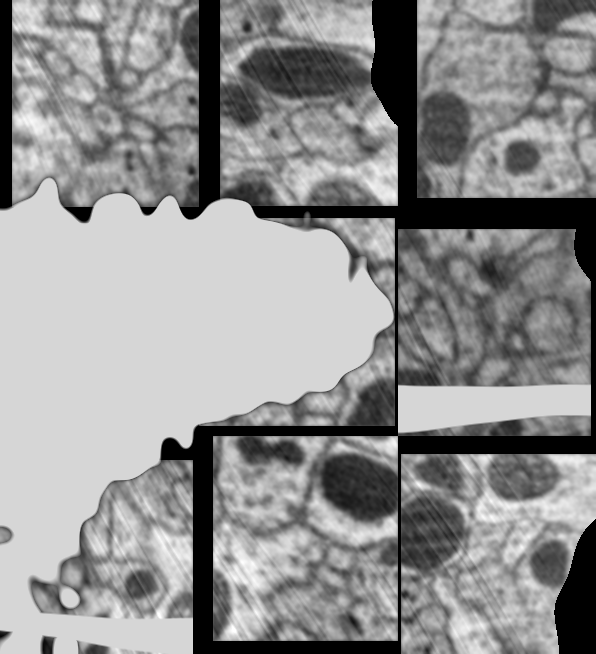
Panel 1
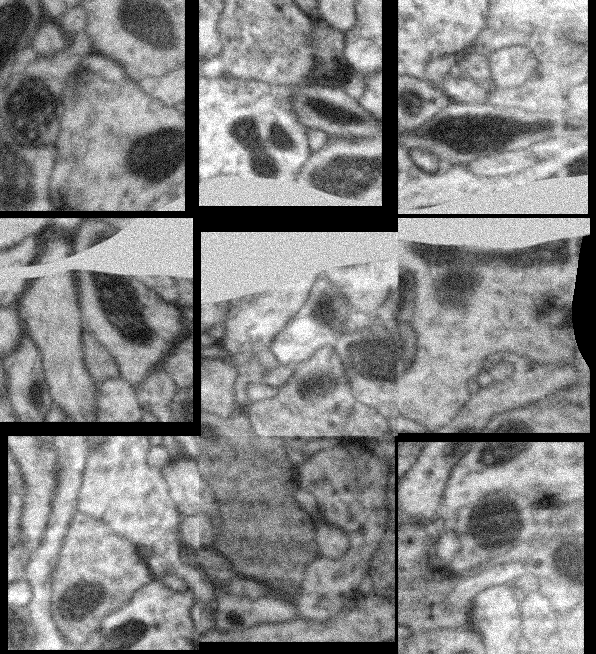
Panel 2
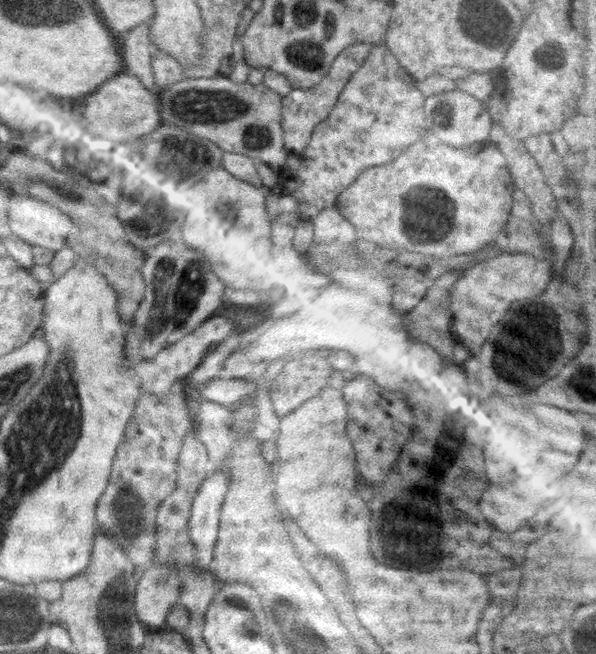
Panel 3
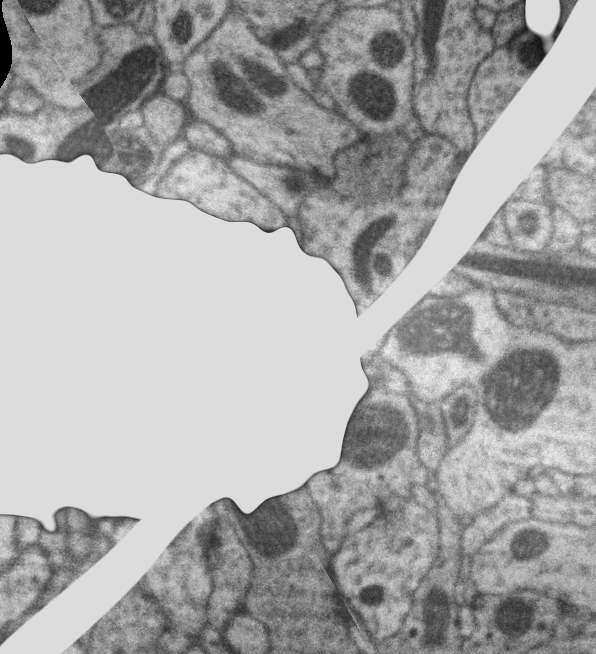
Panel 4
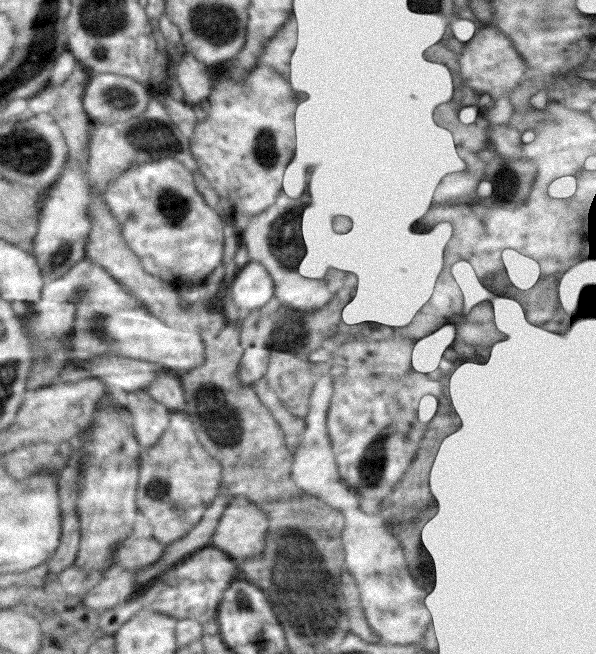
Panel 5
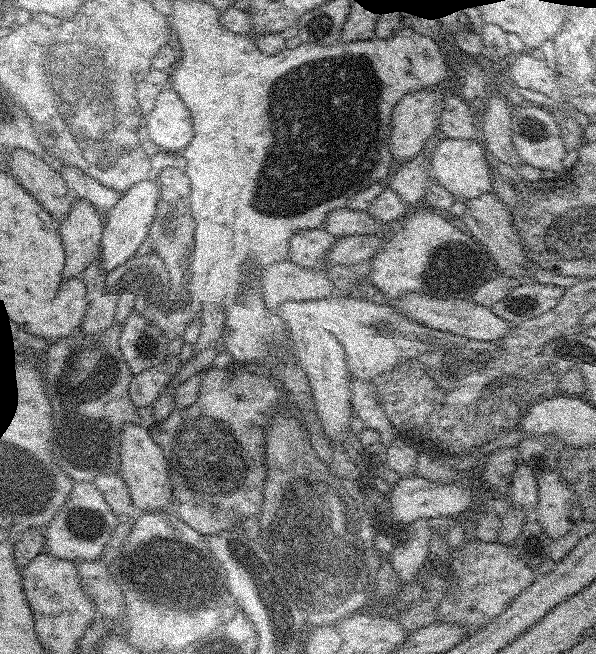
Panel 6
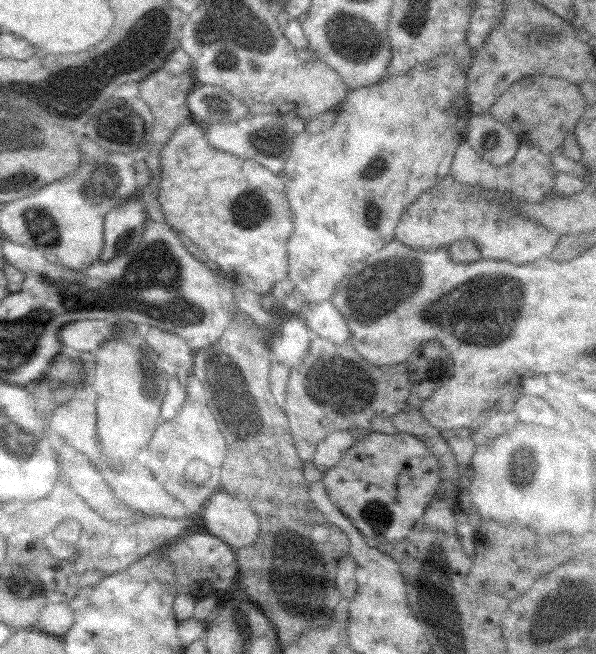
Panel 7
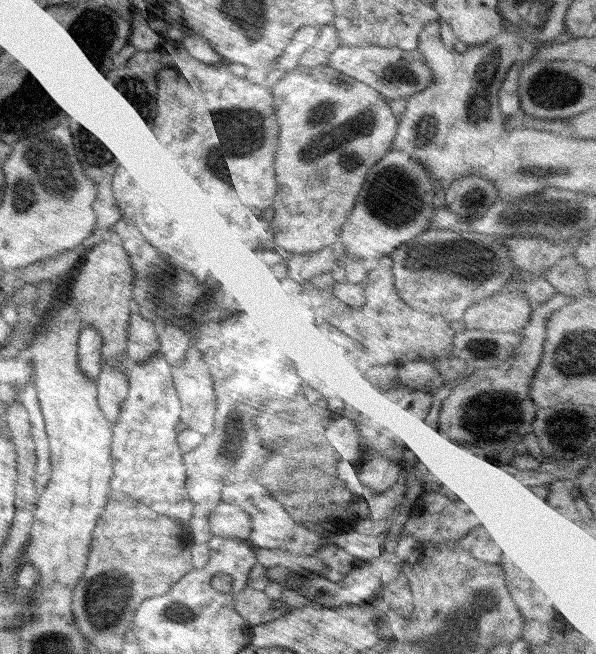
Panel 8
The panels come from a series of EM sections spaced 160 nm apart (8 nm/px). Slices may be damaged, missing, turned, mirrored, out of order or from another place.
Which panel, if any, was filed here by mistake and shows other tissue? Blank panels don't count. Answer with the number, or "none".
6

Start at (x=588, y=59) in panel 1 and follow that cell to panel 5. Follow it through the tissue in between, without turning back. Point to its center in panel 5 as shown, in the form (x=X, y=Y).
(x=240, y=535)

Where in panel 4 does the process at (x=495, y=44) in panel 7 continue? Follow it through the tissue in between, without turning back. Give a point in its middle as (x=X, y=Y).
(x=507, y=24)

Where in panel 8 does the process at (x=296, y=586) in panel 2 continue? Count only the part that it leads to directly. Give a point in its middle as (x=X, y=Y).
(x=302, y=471)

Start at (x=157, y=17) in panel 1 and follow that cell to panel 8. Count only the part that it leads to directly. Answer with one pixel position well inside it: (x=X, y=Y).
(x=382, y=474)

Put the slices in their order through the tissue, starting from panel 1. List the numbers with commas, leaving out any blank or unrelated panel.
1, 8, 2, 4, 7, 5, 3

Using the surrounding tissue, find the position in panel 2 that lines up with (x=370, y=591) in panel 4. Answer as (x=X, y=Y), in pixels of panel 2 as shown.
(x=346, y=503)

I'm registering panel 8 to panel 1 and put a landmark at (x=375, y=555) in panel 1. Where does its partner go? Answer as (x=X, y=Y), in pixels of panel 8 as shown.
(x=406, y=257)

